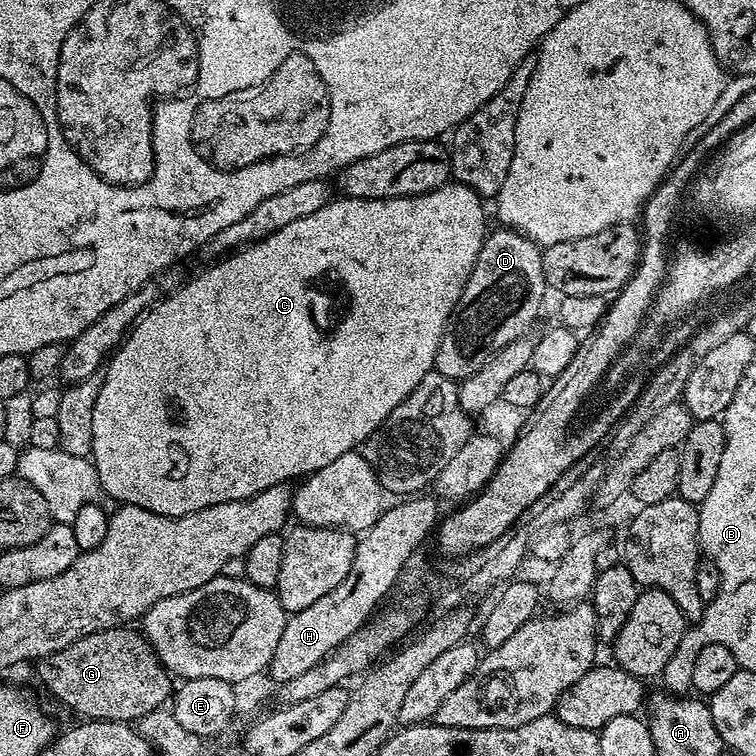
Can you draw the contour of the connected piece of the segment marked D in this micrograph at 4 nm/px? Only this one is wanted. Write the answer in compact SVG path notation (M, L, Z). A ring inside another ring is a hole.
M514 228L497 229L485 235L474 270L440 339L435 371L457 382L482 370L502 346L510 346L520 336L528 336L528 327L535 322L546 293L541 245Z

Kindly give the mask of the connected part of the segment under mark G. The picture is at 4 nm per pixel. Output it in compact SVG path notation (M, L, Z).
M135 627L107 628L86 638L78 638L78 642L70 642L70 646L45 656L38 664L40 680L44 683L45 690L84 720L139 722L155 708L165 707L174 695L173 677L156 657L152 643L144 637L143 631L136 629L135 632L132 628Z

